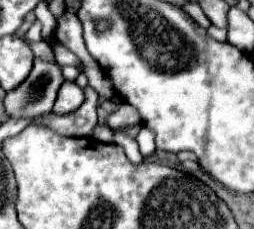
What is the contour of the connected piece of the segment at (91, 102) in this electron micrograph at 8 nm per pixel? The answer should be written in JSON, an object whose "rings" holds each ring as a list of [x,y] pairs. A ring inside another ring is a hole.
{"rings":[[[90,86],[84,92],[86,92],[86,100],[76,112],[68,114],[68,116],[50,114],[42,122],[42,126],[48,126],[50,130],[54,130],[62,136],[92,136],[94,128],[98,126],[98,118],[96,118],[98,94]]]}

